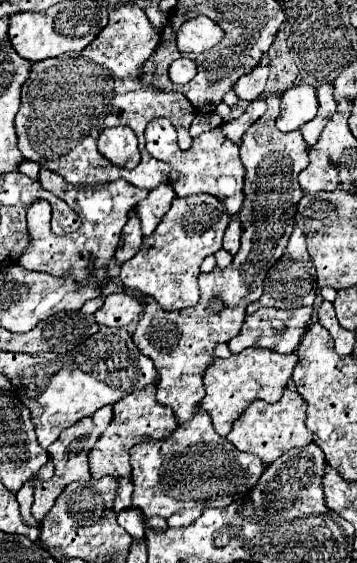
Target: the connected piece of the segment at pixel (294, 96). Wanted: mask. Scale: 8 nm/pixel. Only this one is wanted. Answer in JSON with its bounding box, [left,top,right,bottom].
[277,83,317,131]

